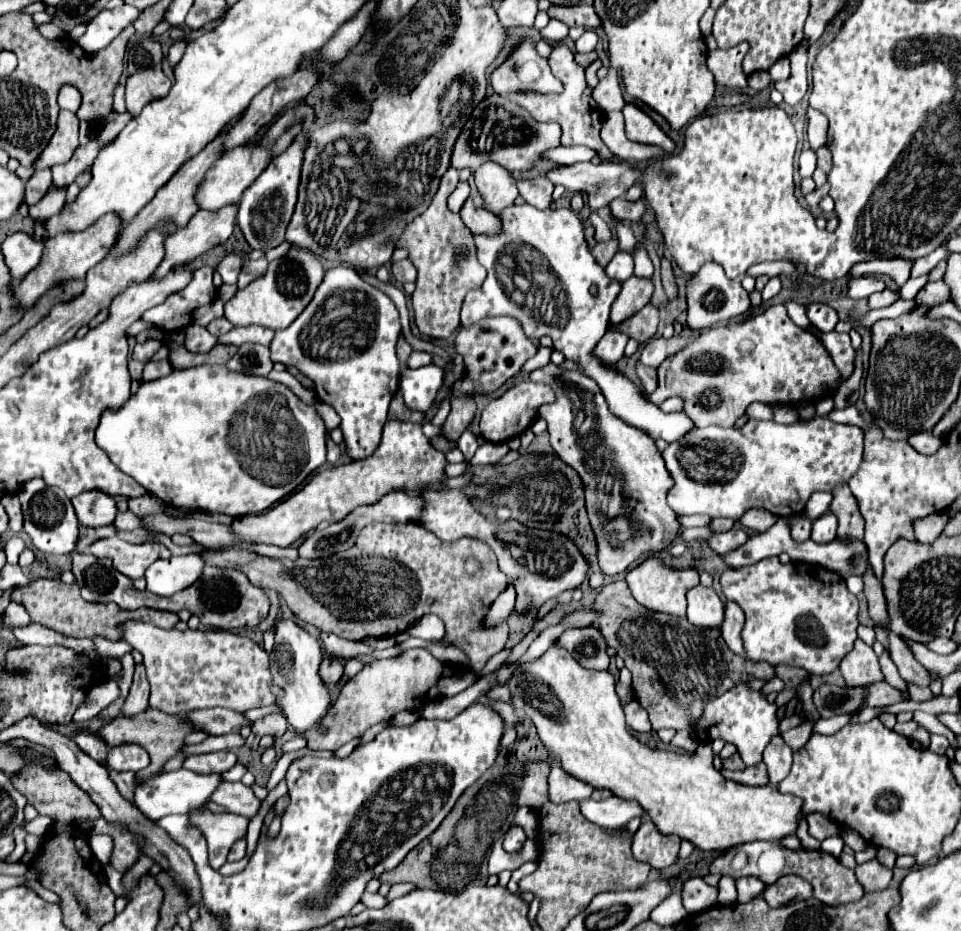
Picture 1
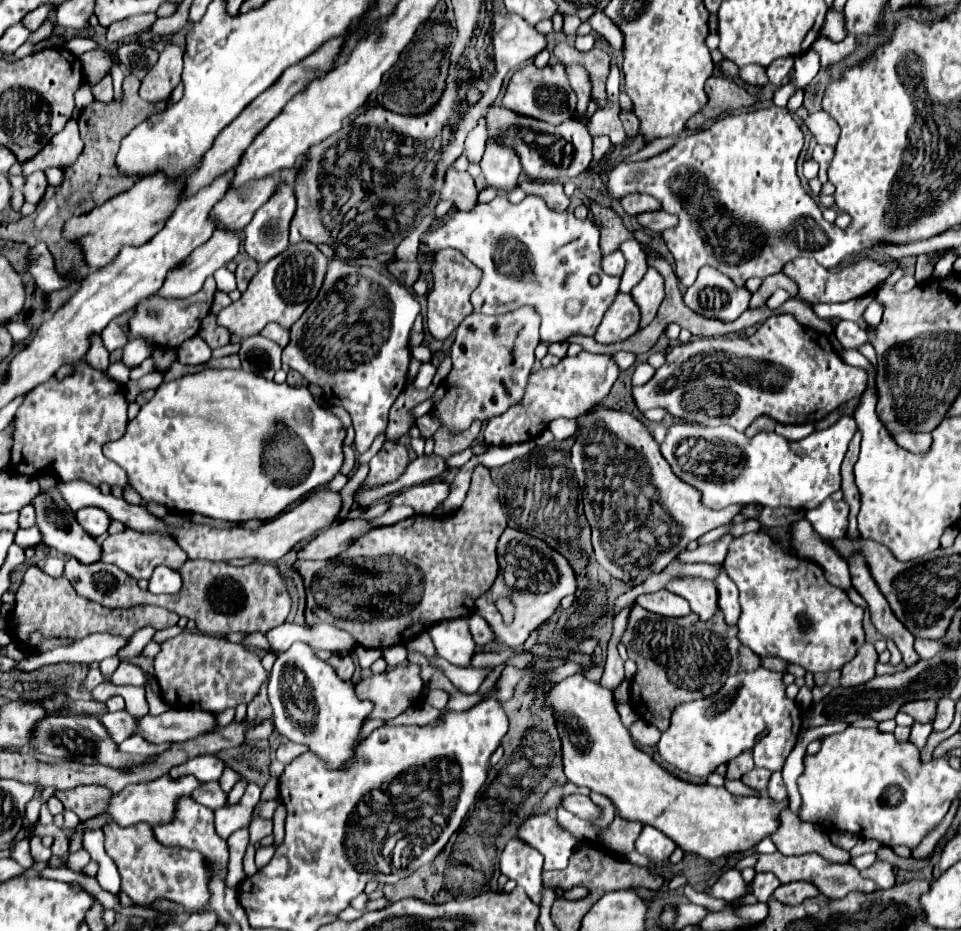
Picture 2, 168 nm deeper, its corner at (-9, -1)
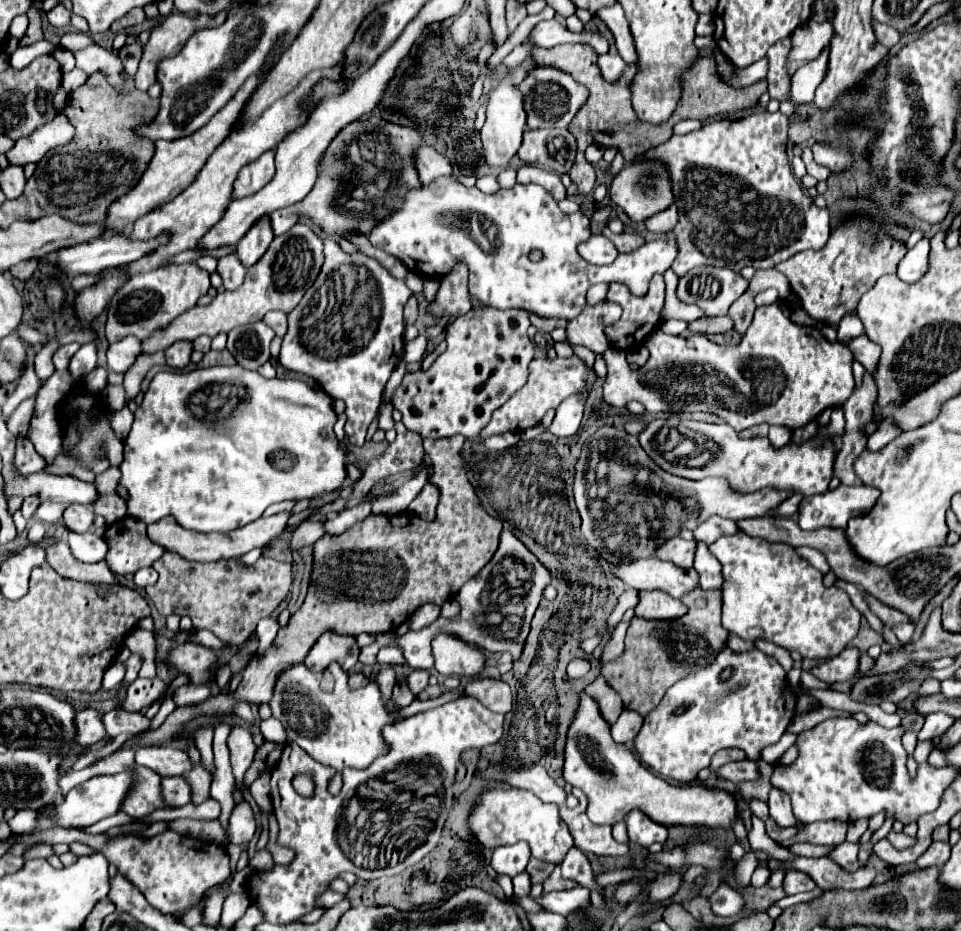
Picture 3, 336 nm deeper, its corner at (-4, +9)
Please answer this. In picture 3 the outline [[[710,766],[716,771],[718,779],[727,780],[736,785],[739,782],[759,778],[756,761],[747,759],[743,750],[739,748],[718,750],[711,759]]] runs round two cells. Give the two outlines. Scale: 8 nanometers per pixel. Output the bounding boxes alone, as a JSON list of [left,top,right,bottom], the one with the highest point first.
[[710,748,745,771],[716,759,759,784]]

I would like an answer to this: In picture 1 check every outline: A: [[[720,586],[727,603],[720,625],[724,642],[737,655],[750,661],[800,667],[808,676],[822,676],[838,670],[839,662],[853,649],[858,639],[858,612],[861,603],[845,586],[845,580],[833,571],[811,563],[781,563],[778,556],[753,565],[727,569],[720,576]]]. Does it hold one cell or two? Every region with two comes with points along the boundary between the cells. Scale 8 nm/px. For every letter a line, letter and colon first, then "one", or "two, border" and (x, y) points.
A: two, border (727, 600), (733, 600), (743, 613), (743, 626), (740, 630), (740, 638), (746, 657)

